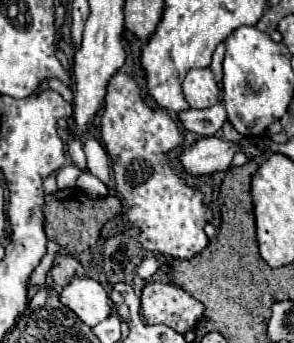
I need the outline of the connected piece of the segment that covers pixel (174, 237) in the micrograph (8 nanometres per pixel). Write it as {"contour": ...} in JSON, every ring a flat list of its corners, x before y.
{"contour":[[116,73,106,91,102,139,108,155,114,161,112,169,116,189,128,201,128,213,124,213,126,227,140,227,140,243,144,249,158,251,164,257,190,259,208,245,204,225,212,213,208,207,204,207,202,193,192,189,180,175,176,175,166,161,164,153,182,143,182,133,178,131,176,121,164,109,154,111,146,107,140,87,136,87,136,81,130,75]]}

